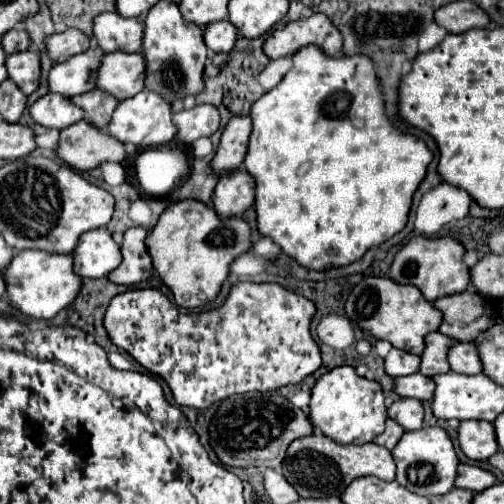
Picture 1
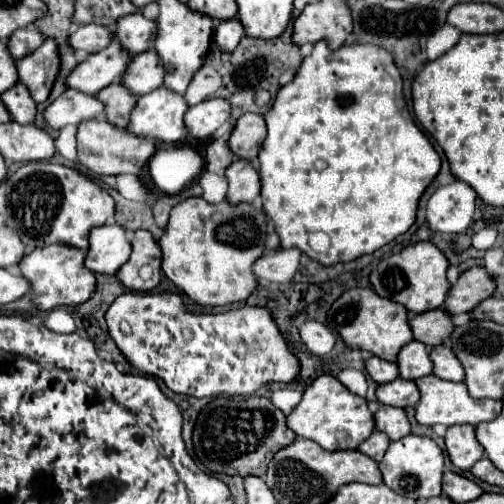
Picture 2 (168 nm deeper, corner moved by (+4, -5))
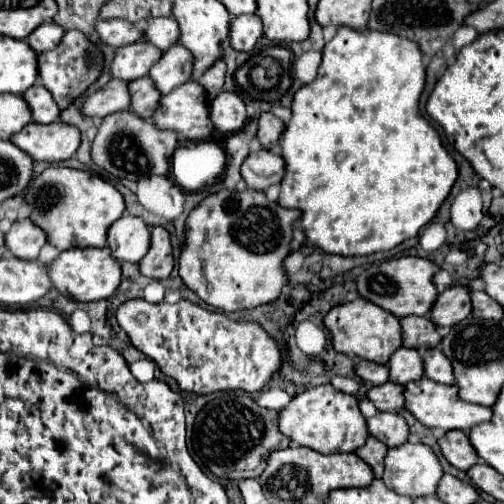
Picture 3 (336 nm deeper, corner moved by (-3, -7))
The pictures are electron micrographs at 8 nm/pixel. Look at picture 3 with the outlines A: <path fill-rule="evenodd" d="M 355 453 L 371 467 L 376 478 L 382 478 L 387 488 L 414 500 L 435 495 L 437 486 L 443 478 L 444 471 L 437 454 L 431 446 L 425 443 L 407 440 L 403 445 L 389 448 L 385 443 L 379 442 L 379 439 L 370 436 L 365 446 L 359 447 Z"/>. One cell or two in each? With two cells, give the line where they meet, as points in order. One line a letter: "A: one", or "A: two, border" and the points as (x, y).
A: two, border (390, 448), (384, 455), (382, 477)

